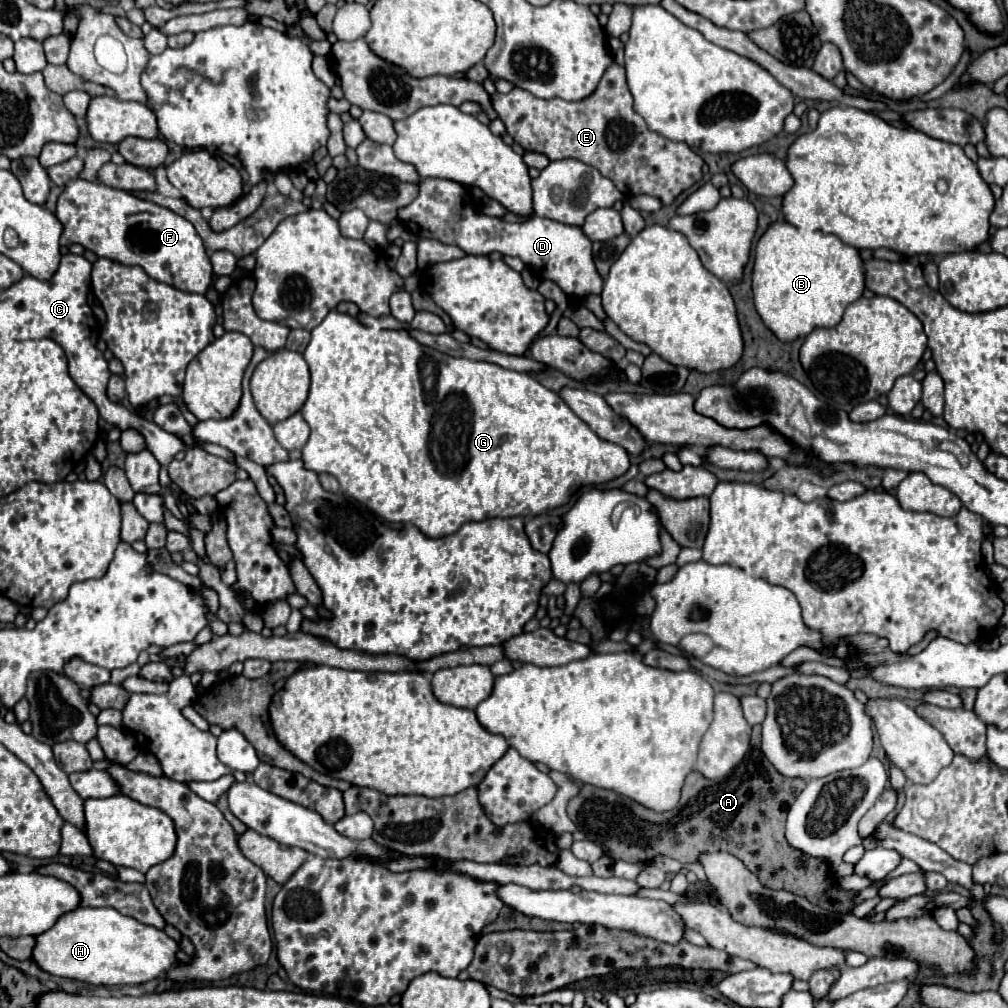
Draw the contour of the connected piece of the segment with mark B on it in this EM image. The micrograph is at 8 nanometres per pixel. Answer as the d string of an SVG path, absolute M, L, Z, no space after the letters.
M777 221L773 223L757 243L755 267L753 267L753 299L755 309L763 323L781 339L793 341L809 335L815 327L835 327L841 321L845 307L857 301L865 289L863 261L851 245L845 245L839 237L831 239L807 239L797 227Z

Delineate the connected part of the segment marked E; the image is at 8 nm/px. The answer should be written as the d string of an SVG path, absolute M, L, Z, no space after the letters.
M611 63L609 69L603 73L597 89L581 99L581 101L563 101L563 99L539 99L533 97L525 89L513 87L509 93L495 93L491 95L491 105L499 113L499 119L505 123L507 133L513 137L515 143L519 143L525 151L535 151L547 155L551 161L557 159L579 159L591 167L595 167L603 177L611 179L615 187L625 195L653 195L659 197L665 205L673 203L679 193L693 187L703 177L703 159L693 153L685 143L669 141L667 137L649 131L643 117L633 111L633 97L627 87L625 69L617 63Z

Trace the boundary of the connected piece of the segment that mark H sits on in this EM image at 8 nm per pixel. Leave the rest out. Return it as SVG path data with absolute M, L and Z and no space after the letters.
M79 907L65 913L57 925L37 935L33 959L57 977L77 979L89 985L141 985L163 977L177 963L179 943L163 929L143 925L115 909Z

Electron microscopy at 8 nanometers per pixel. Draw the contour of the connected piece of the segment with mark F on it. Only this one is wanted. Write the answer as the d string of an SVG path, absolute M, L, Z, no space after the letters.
M75 179L67 183L59 195L55 215L63 225L61 245L65 247L79 243L99 257L123 265L139 265L149 277L189 293L203 295L213 283L211 261L199 233L185 217L165 207L137 199L127 191L107 187L99 181Z

